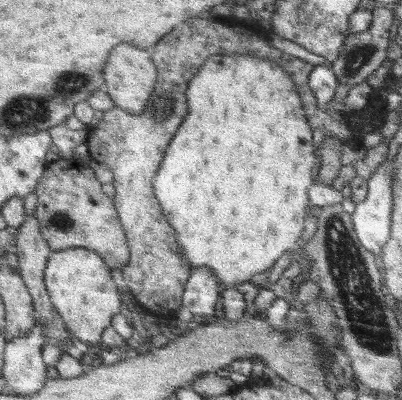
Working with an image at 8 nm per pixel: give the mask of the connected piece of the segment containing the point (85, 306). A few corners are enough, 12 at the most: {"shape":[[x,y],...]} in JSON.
{"shape":[[94,250],[54,252],[56,308],[80,340],[103,347],[122,302]]}

